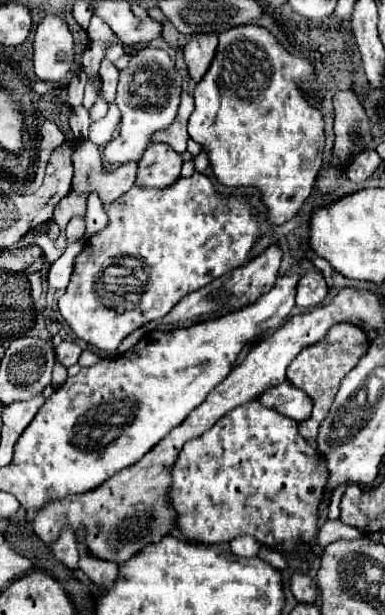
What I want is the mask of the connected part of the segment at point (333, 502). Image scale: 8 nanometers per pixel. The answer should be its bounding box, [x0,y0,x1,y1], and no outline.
[328,481,348,519]

